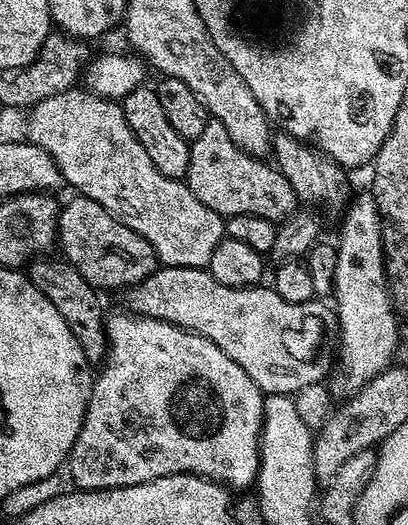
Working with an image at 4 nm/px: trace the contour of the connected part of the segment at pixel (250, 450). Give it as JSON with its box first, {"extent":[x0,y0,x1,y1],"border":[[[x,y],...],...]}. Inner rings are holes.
{"extent":[66,312,265,492],"border":[[[116,312],[113,316],[111,313],[106,320],[108,354],[104,357],[102,367],[95,373],[82,430],[78,430],[78,438],[74,438],[74,446],[66,461],[66,472],[68,468],[73,482],[76,483],[73,485],[85,492],[93,492],[103,488],[134,486],[142,482],[150,482],[154,478],[189,472],[192,476],[204,476],[208,480],[223,482],[232,490],[235,488],[240,488],[236,490],[251,489],[256,483],[256,475],[260,469],[260,427],[264,425],[265,393],[261,392],[259,386],[252,381],[250,374],[246,374],[246,370],[238,366],[238,362],[226,358],[226,354],[222,354],[222,350],[218,350],[214,342],[202,338],[188,328],[179,328],[165,320],[124,312]]]}

